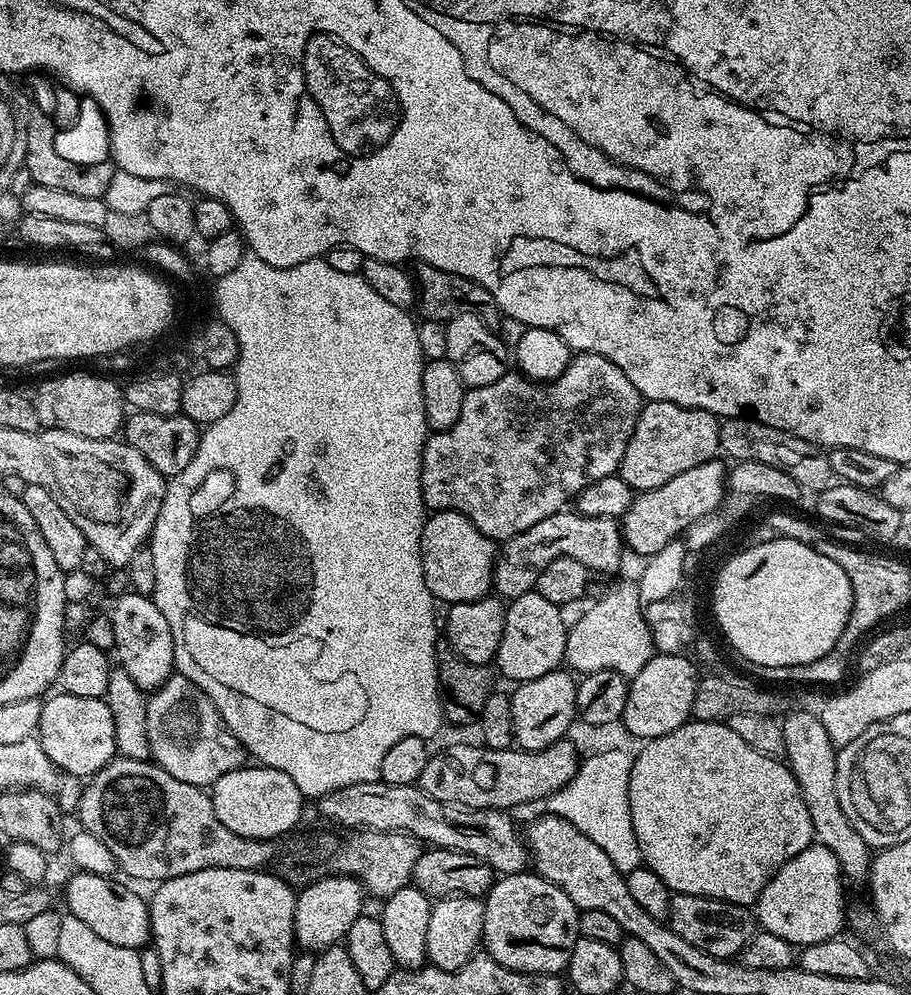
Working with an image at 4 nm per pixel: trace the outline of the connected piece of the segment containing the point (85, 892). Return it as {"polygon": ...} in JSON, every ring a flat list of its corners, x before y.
{"polygon":[[77,871,68,880,64,896,68,899,67,911,74,918,82,918,94,934,114,942,114,946,126,946,137,950,149,943,152,935,152,919,148,917,148,900,140,897,132,888,119,884,116,878,99,876,93,872]]}

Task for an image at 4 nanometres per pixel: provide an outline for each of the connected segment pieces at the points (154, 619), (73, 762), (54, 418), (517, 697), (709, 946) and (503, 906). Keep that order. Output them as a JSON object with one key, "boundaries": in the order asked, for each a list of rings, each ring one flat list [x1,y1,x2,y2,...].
{"boundaries":[[[131,590,111,601,112,625,114,626,114,656,119,667,145,692,151,694,161,688,172,675,176,666,174,638,170,634,170,622,166,622,162,610,158,610,151,596,143,596]],[[61,691,55,695,49,695,43,701,44,709,38,729,42,750,46,750,46,758,50,758,50,762,54,762,61,773,69,772,81,778,91,778,117,755,110,706,106,706,102,698,78,698]],[[68,372,65,376,53,375,34,395,38,418,45,428,66,430,70,434,82,434,82,438,95,440,113,439,123,429,126,405,121,385,104,374]],[[557,670,542,674,542,678,517,683,513,687,516,689,511,689,514,740,523,751,537,752,569,735,568,727,577,719,576,685,571,671]],[[677,892,673,895,666,923,674,930,674,934,678,934,678,938,686,938,690,946,698,946,698,950,706,950,706,954,714,954,714,958,723,960,739,957,740,951,747,946,750,938,758,930,755,915,745,905,731,904,725,900,712,900,709,896,695,896,685,892]],[[532,870,509,872,493,883,483,901,482,944,487,955,515,972,560,974,567,969,576,941,581,939,581,909,558,886]]]}

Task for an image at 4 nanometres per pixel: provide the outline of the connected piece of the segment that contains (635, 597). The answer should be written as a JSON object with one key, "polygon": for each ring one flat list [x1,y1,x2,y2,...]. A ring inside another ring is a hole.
{"polygon":[[624,580,614,585,593,608,586,609,576,621,571,621,564,651,567,667,576,674,614,670,629,678,636,676,654,655,648,629,650,620,644,617,643,610,640,589,633,581,631,584]]}

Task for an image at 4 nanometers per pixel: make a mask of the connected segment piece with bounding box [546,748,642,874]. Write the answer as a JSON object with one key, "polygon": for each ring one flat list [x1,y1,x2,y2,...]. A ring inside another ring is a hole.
{"polygon":[[612,748,609,752,600,752,597,756,581,759,580,768,546,801,547,811,554,816,561,816,566,822,578,826,590,842,602,846,614,862,619,872,625,874,641,867,640,847,634,834,634,822,630,814,630,774,632,773,633,757,627,756,620,748]]}

